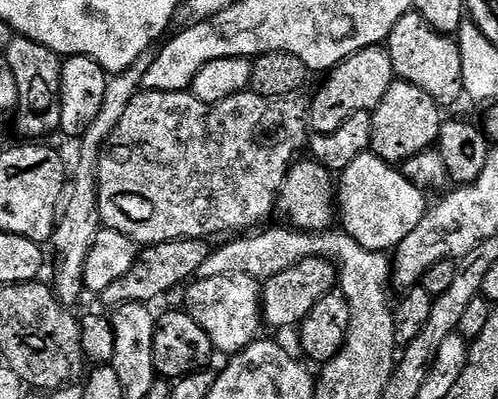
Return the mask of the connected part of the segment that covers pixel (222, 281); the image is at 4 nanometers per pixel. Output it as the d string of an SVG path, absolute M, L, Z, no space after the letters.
M234 272L232 275L210 276L197 278L188 288L188 312L192 318L202 327L212 341L213 348L220 354L235 355L241 352L259 336L259 329L262 328L261 314L261 284L255 277L242 275Z

